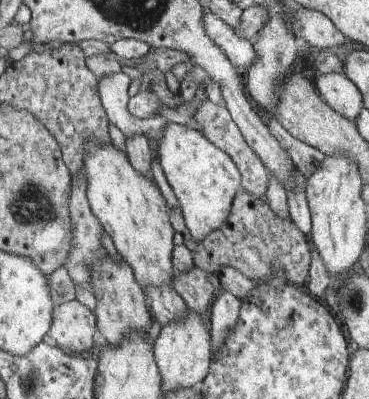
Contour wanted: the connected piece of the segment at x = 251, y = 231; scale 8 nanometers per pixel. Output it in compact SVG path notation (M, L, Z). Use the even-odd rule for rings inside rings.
M240 189L236 195L230 218L218 230L223 231L223 233L217 233L217 237L223 237L223 239L219 239L221 243L227 243L227 241L229 243L233 243L233 241L241 243L241 241L245 241L245 237L257 237L257 233L263 233L263 237L265 237L265 233L267 233L267 241L269 241L267 247L265 247L267 255L261 257L265 261L265 265L273 259L279 259L279 262L286 267L286 274L291 283L305 286L309 281L313 253L310 250L307 235L293 218L279 216L266 198L249 193L245 189Z

